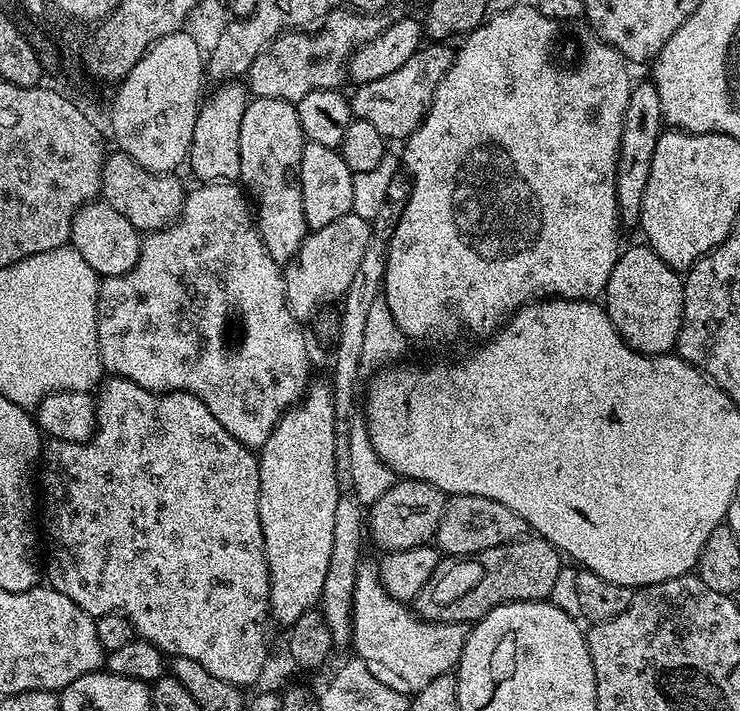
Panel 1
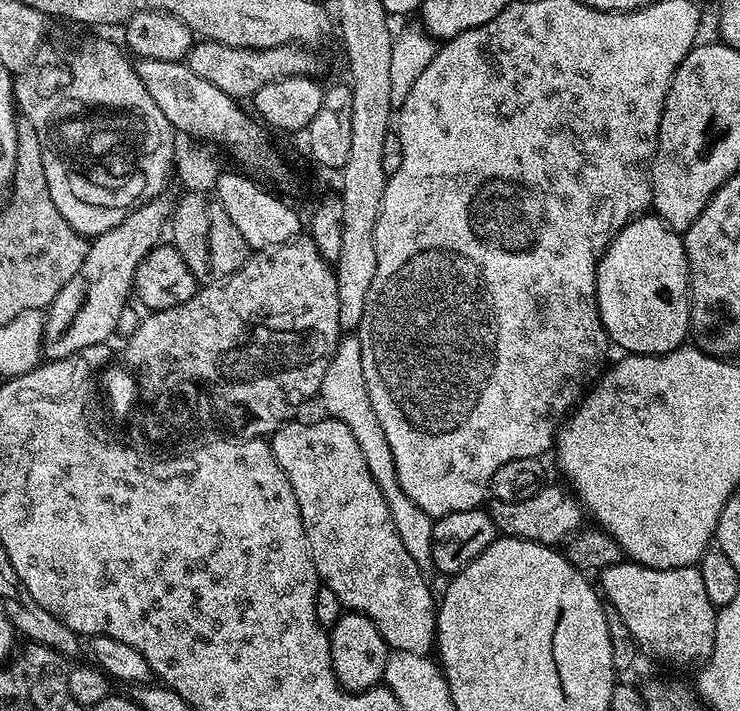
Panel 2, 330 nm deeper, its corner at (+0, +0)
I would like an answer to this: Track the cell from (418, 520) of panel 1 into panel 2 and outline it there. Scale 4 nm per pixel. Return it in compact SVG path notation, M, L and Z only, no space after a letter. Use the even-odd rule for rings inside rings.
M552 482L545 483L544 488L534 494L534 498L526 498L522 502L493 499L491 503L487 505L486 511L495 522L497 533L549 546L563 545L569 536L581 531L585 523L583 520L586 520L586 513L575 495L567 487L559 488Z

